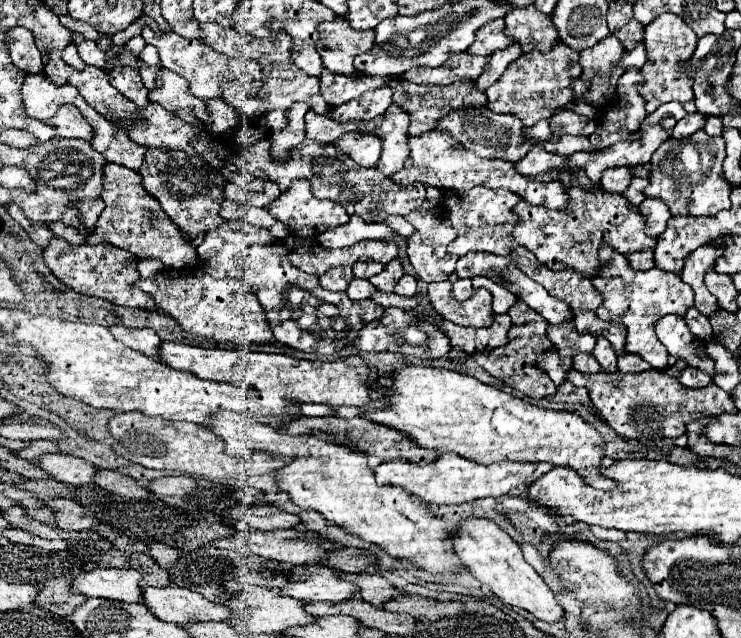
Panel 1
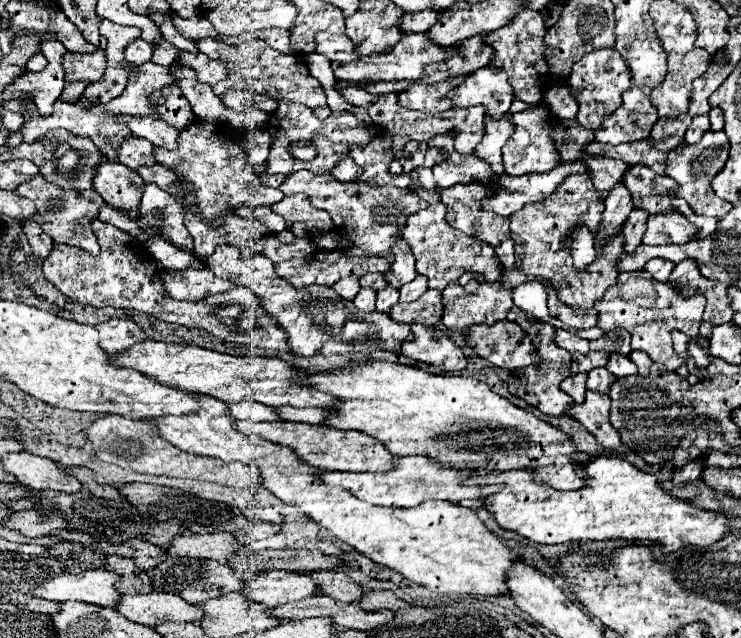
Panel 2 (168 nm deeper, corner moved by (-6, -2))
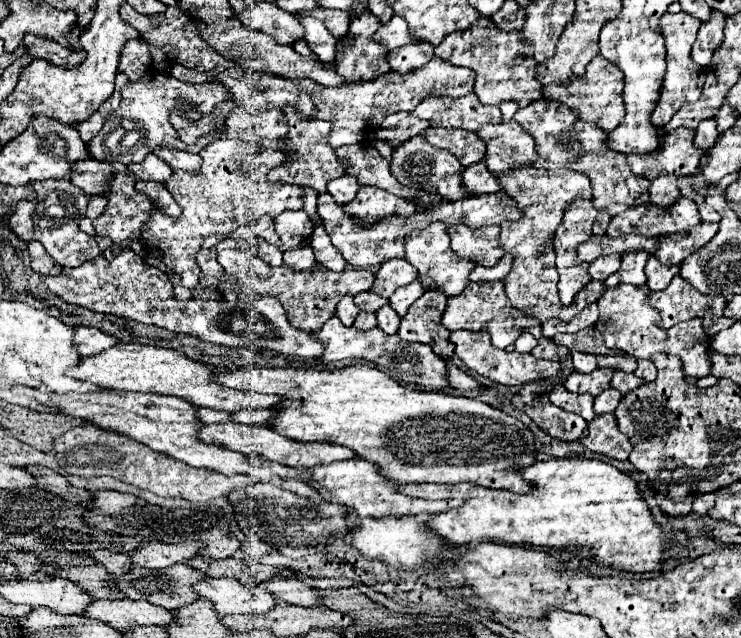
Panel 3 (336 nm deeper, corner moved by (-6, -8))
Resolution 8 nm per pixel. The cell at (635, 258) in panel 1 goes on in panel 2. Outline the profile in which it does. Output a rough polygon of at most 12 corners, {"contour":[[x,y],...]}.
{"contour":[[662,258],[650,260],[644,270],[654,280],[666,282],[674,270],[674,262]]}

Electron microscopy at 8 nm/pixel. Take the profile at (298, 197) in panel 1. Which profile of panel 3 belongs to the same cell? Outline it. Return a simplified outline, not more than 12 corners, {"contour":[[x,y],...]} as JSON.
{"contour":[[304,210],[274,218],[282,252],[306,244],[312,224]]}

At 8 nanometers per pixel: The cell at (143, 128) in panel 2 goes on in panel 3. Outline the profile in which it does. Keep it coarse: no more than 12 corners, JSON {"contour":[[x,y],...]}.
{"contour":[[156,148],[154,154],[168,166],[196,174],[202,166],[198,154]]}

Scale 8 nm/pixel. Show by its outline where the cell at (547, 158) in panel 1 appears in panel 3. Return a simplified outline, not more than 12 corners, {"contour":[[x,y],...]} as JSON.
{"contour":[[514,101],[501,102],[502,124],[484,124],[492,174],[536,160],[534,140],[513,116]]}

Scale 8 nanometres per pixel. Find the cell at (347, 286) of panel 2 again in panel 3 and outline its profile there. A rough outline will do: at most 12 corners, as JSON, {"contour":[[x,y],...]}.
{"contour":[[344,296],[336,316],[344,326],[352,326],[358,308],[352,296]]}

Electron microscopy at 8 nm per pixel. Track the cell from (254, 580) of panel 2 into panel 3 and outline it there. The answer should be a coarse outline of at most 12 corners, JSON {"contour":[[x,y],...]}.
{"contour":[[208,578],[192,590],[220,616],[262,614],[278,600],[260,586]]}

